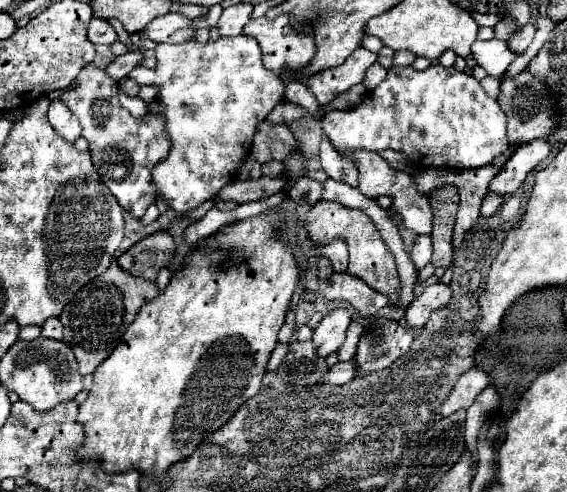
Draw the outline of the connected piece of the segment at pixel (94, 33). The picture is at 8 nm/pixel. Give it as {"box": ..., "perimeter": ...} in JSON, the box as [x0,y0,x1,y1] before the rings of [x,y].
{"box":[88,16,118,46],"perimeter":[[[94,16],[90,20],[90,26],[88,26],[88,38],[90,38],[92,44],[106,44],[106,46],[110,46],[110,44],[114,44],[118,40],[118,34],[114,32],[114,28],[106,20]]]}

